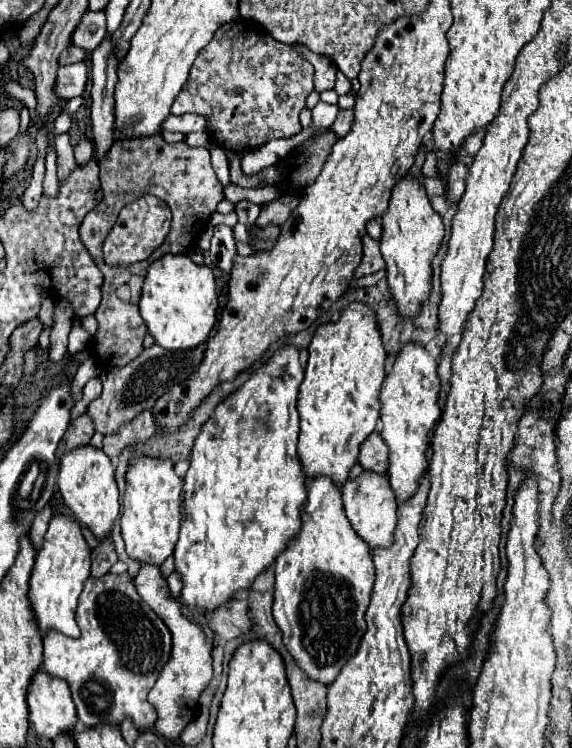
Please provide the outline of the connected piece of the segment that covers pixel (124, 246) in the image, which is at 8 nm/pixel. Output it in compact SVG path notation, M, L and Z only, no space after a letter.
M142 196L134 202L130 202L128 206L122 208L122 214L118 216L116 224L112 226L112 230L108 232L108 236L102 244L104 262L111 266L126 266L132 262L146 260L164 242L164 238L170 230L170 222L172 222L172 214L164 200L154 198L154 196Z

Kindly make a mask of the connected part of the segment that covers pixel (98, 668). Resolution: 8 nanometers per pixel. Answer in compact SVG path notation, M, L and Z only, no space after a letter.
M126 572L88 578L88 590L80 594L76 622L82 630L78 640L64 634L48 634L44 638L42 670L68 682L78 720L86 728L120 726L130 718L138 732L150 730L158 714L148 702L148 692L170 658L170 630L142 602Z

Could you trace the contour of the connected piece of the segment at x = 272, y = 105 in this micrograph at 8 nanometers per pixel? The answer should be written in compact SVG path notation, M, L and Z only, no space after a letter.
M238 18L226 26L220 26L210 44L198 52L198 58L190 68L186 86L172 104L172 114L176 116L186 112L206 114L210 118L210 132L214 132L210 134L212 140L228 152L236 150L244 154L260 148L270 140L290 138L298 134L302 130L298 116L302 106L306 106L306 98L312 90L314 90L314 68L294 50L294 46L270 38L270 34L262 30L262 26L258 26L256 22Z

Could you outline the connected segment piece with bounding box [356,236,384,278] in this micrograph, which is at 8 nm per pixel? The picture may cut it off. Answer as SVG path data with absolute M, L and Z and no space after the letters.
M370 236L364 238L364 258L362 258L360 266L356 268L356 276L358 278L374 274L374 272L384 268L384 260L382 260L382 254L380 254L378 246L380 246L378 240L372 240Z

